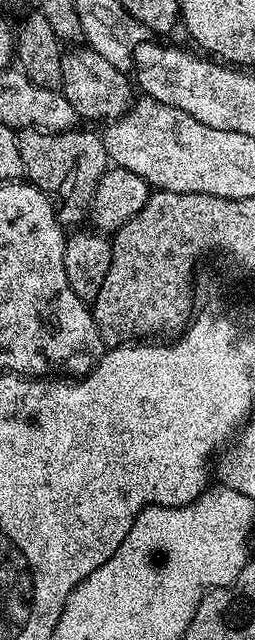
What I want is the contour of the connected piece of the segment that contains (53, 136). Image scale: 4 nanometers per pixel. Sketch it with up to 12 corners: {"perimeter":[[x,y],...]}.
{"perimeter":[[82,128],[19,130],[25,178],[62,227],[86,221],[107,169]]}

